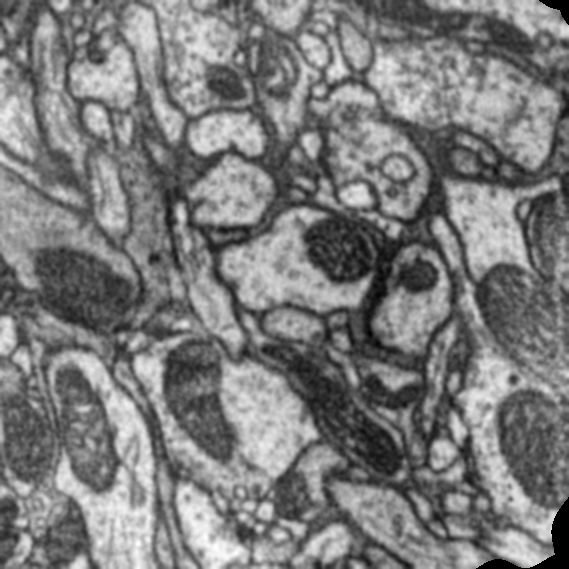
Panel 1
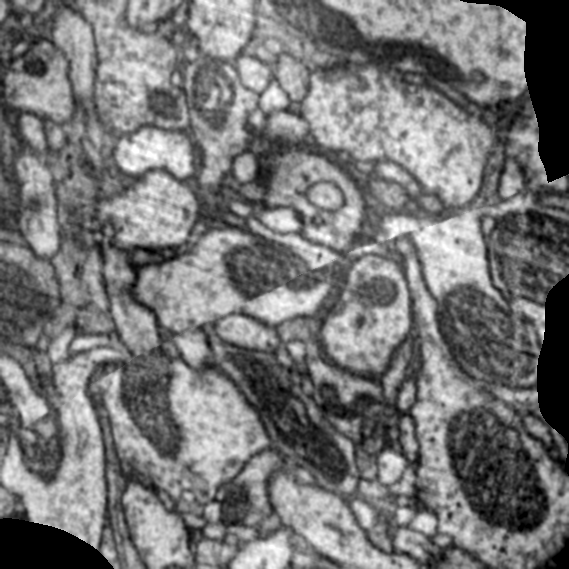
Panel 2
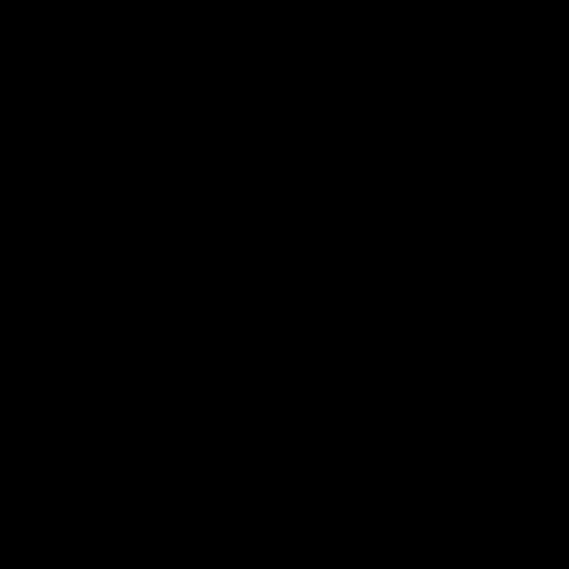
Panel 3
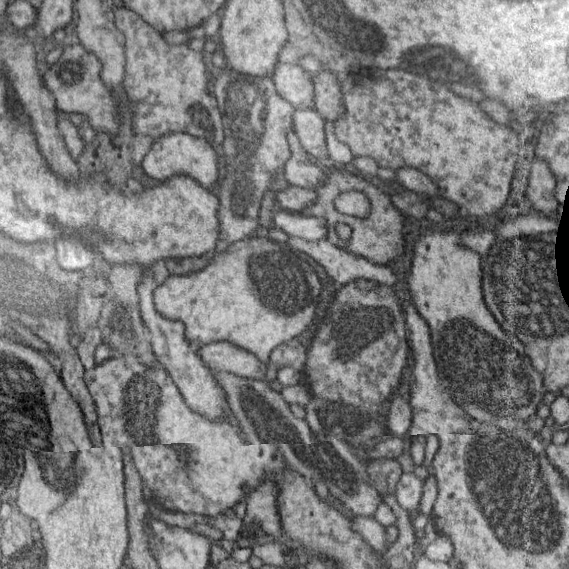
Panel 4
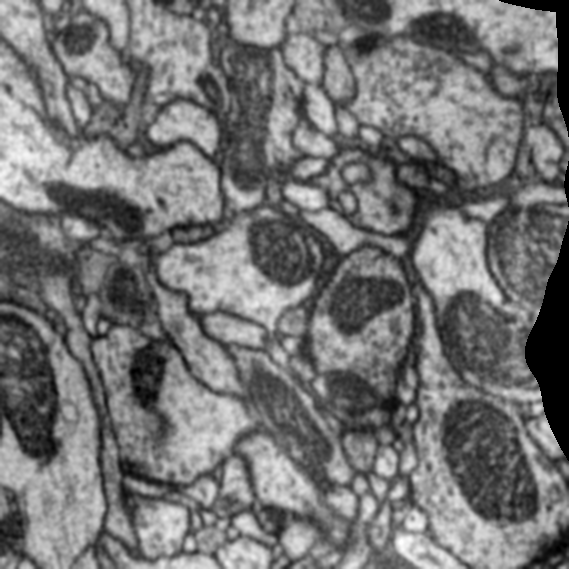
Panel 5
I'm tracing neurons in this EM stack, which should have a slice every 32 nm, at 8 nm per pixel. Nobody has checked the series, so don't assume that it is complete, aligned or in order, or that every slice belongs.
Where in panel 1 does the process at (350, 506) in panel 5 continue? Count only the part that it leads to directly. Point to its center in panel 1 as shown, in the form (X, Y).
(422, 505)

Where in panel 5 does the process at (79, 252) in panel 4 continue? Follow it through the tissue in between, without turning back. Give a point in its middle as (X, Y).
(78, 229)

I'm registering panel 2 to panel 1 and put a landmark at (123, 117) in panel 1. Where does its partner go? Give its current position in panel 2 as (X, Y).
(55, 131)

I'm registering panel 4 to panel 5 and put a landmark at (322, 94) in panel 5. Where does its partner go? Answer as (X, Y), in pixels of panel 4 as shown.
(316, 124)

